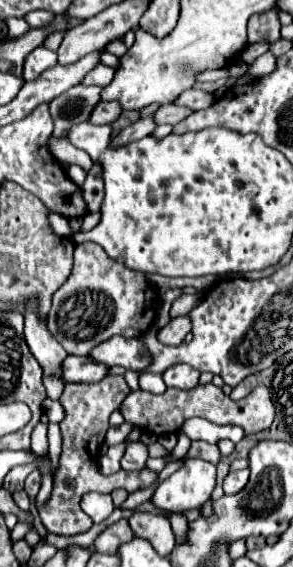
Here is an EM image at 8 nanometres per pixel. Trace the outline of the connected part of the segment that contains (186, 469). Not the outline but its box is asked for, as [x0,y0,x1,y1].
[151,460,215,512]

